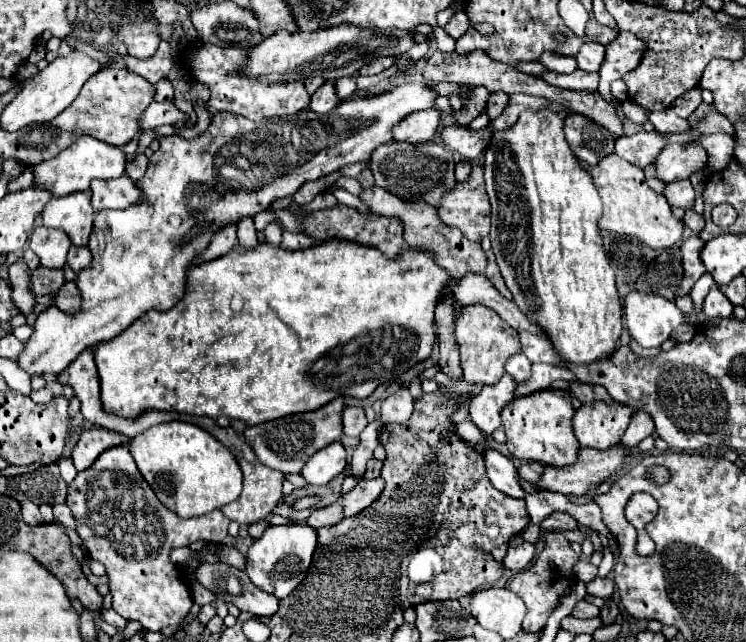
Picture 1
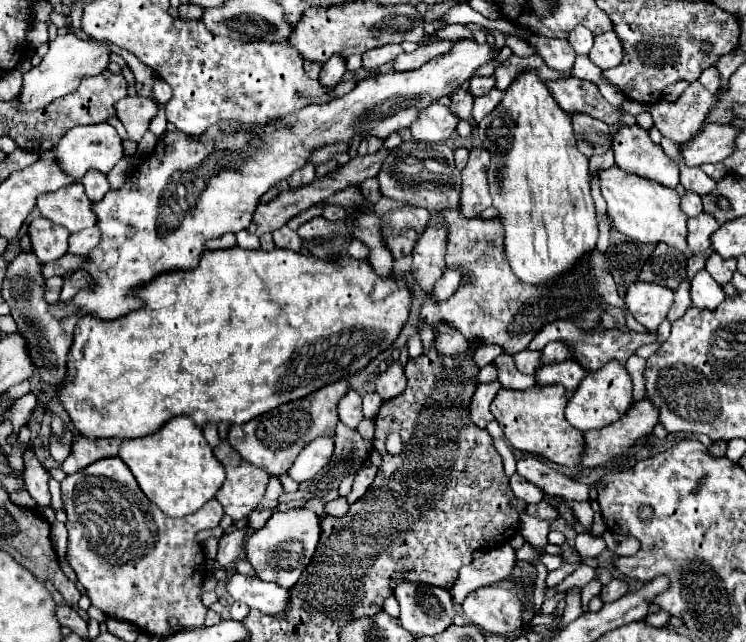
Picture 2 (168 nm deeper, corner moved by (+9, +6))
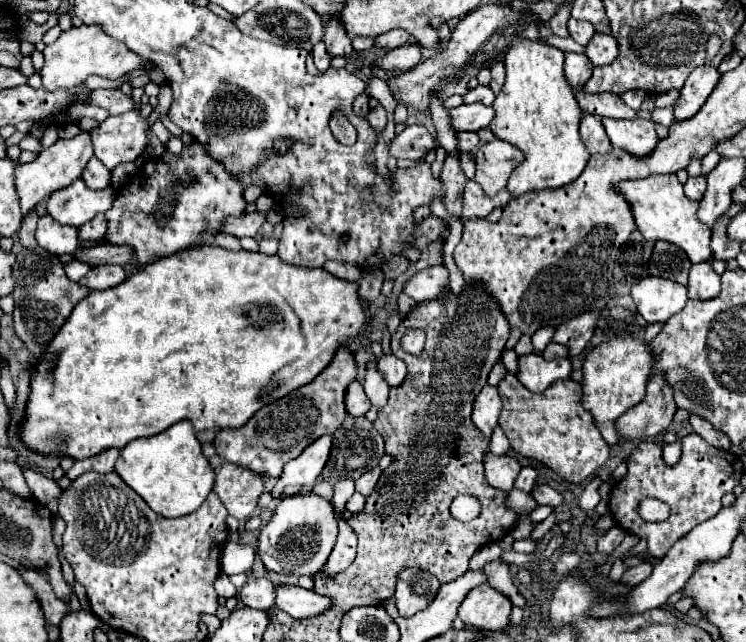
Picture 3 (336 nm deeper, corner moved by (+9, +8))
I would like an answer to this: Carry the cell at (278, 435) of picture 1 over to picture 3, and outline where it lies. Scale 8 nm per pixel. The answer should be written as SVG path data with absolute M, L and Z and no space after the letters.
M342 347L338 353L334 353L334 361L330 363L332 365L326 367L312 383L294 389L286 397L262 407L246 425L238 429L220 429L212 441L216 453L228 463L252 469L258 475L280 477L282 467L290 459L298 457L318 437L332 435L344 423L344 395L346 387L358 375L358 365L348 347Z

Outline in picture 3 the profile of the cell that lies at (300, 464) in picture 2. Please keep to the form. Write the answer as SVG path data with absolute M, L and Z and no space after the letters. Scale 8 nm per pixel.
M324 435L318 441L314 441L312 445L308 445L294 461L290 461L284 467L284 473L278 479L278 485L280 487L298 485L298 487L304 487L304 489L314 487L318 475L322 473L322 469L326 465L331 447L332 436L330 435Z

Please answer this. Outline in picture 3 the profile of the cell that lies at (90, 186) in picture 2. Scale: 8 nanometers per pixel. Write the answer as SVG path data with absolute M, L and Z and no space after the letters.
M92 157L82 173L82 179L90 189L104 189L110 185L110 171L96 157Z

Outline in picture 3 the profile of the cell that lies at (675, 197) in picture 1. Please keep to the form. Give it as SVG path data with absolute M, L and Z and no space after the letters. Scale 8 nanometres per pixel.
M600 119L614 147L622 147L636 157L644 157L652 153L658 143L658 135L654 131L654 123L646 119Z

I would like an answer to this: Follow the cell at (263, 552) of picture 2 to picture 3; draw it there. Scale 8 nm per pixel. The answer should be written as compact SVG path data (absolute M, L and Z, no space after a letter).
M292 495L280 499L268 525L262 527L258 537L258 555L268 571L280 575L316 575L326 563L338 535L336 515L332 501L314 495Z

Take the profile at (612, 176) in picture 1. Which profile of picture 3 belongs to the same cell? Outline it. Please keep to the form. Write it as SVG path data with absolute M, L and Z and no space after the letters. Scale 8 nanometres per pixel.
M650 175L644 179L632 179L622 181L616 185L620 193L630 201L632 213L636 219L638 231L644 235L644 239L662 239L678 245L686 251L692 263L704 263L710 261L710 227L702 225L698 221L698 201L690 201L678 181L676 175Z

